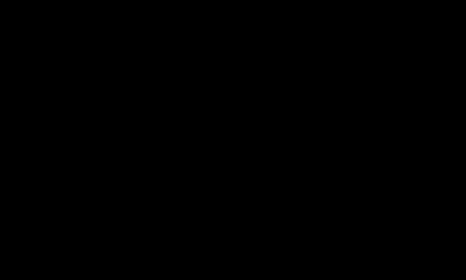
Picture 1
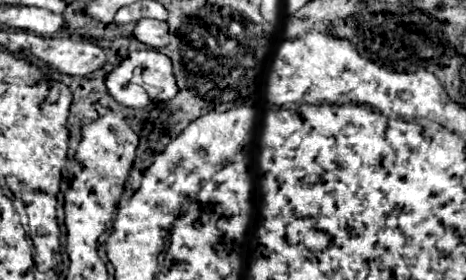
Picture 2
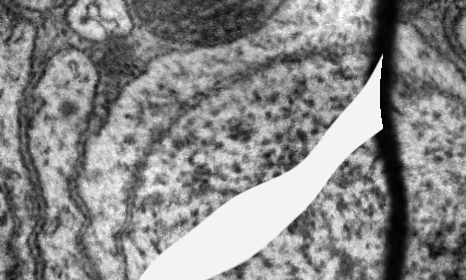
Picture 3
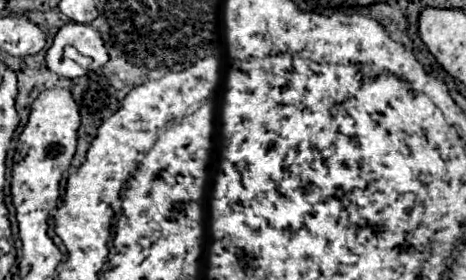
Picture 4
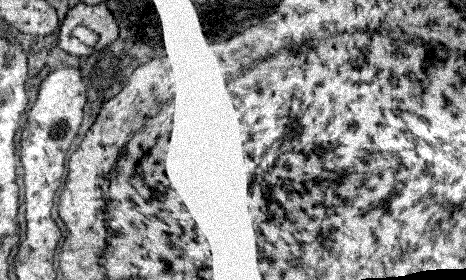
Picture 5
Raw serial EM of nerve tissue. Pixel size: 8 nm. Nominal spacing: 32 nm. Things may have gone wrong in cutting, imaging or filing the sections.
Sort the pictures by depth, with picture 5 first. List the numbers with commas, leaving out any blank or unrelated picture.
5, 4, 3, 2

